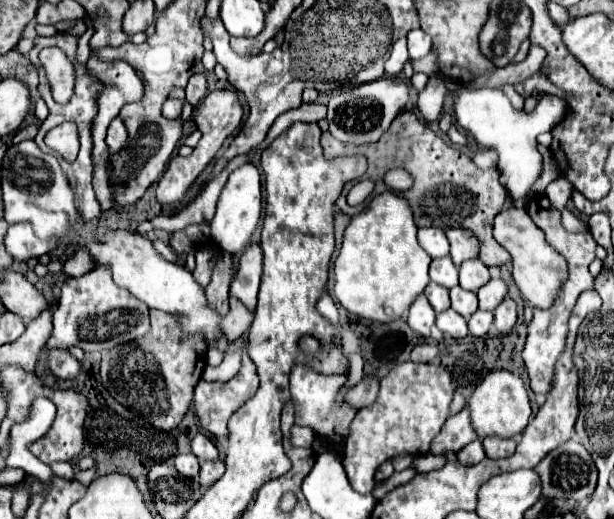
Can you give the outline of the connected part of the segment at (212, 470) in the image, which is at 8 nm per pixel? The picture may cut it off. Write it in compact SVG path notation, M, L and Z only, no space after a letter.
M216 459L216 461L202 461L202 469L199 472L199 484L206 491L210 485L224 473L224 461Z

